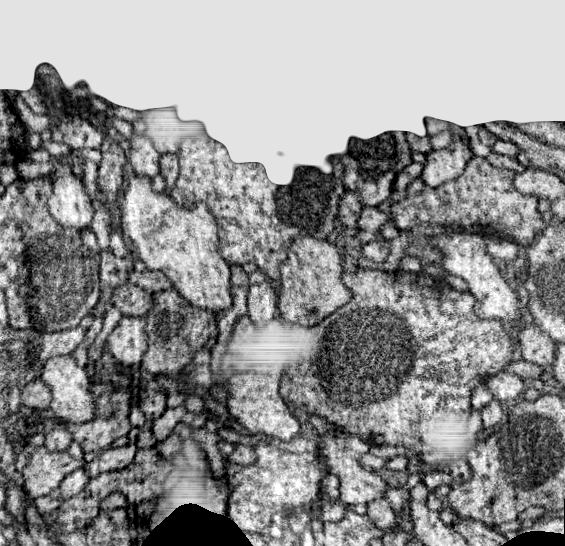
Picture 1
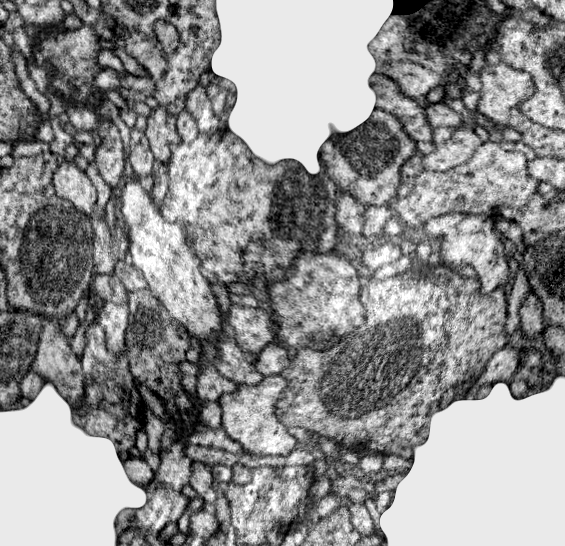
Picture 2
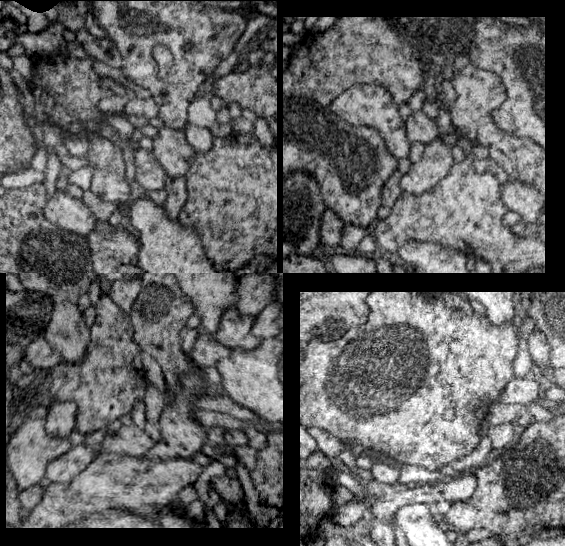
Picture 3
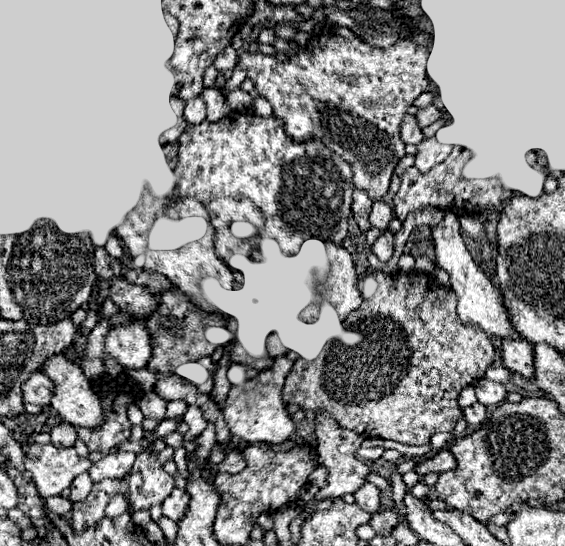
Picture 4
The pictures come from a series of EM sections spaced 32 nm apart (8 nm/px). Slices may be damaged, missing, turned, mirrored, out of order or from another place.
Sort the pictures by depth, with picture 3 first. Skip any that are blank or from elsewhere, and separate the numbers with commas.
3, 2, 1, 4

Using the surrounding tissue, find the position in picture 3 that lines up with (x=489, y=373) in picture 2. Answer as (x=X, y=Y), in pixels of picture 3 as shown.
(x=505, y=398)

